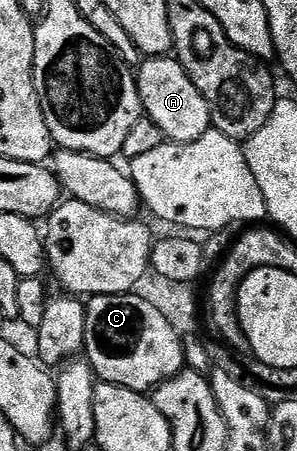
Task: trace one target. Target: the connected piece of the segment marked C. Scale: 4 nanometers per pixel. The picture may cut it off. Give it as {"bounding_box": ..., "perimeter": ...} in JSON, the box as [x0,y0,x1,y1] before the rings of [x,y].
{"bounding_box":[83,292,184,394],"perimeter":[[[134,292],[93,294],[85,305],[83,354],[99,382],[147,394],[184,369],[184,339],[149,300],[141,300]]]}

